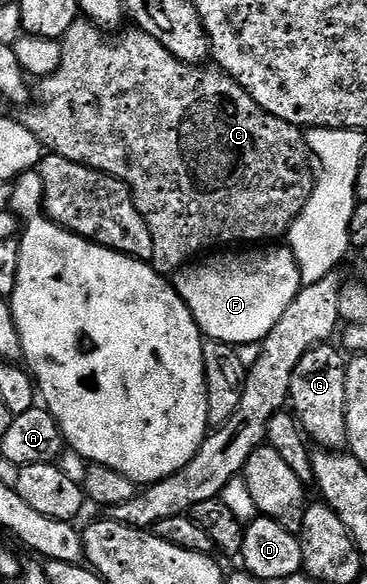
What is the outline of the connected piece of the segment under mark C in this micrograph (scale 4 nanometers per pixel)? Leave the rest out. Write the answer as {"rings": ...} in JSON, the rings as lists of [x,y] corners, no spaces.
{"rings":[[[78,17],[73,22],[71,29],[67,29],[64,39],[60,40],[61,64],[59,69],[55,73],[51,73],[47,79],[40,80],[41,100],[38,103],[30,102],[22,110],[26,111],[19,115],[19,122],[27,129],[31,129],[31,133],[35,133],[35,137],[46,152],[59,157],[67,157],[67,161],[82,163],[96,171],[105,171],[128,185],[129,192],[133,194],[133,199],[137,203],[137,208],[141,210],[141,216],[151,229],[151,237],[155,245],[151,266],[160,275],[172,276],[182,267],[194,262],[202,253],[213,249],[208,249],[208,247],[213,247],[216,243],[261,245],[266,241],[284,240],[288,236],[291,225],[297,220],[299,213],[303,213],[307,201],[313,196],[315,163],[311,158],[309,146],[305,144],[302,128],[293,127],[287,121],[274,115],[266,115],[265,110],[230,75],[213,65],[209,65],[210,67],[193,66],[190,63],[182,63],[171,52],[168,52],[155,37],[149,36],[145,31],[140,29],[125,31],[112,43],[100,30],[104,31],[96,22],[88,23],[85,17]]]}

